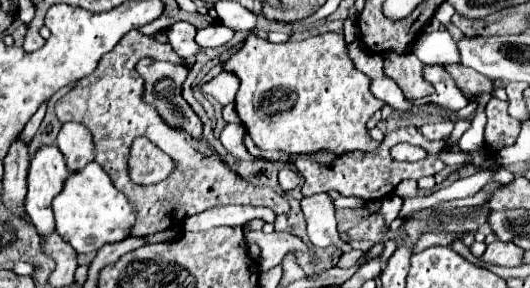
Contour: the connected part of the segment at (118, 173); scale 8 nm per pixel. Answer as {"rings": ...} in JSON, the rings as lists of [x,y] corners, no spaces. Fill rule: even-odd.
{"rings":[[[141,30],[127,32],[121,42],[101,58],[95,74],[87,80],[79,80],[71,92],[67,92],[57,104],[55,112],[61,122],[73,120],[87,126],[93,134],[95,146],[95,162],[111,176],[113,186],[127,196],[131,208],[135,210],[135,226],[131,234],[145,236],[159,230],[165,230],[187,216],[199,214],[213,206],[223,204],[251,204],[251,206],[267,206],[275,214],[289,212],[289,204],[283,196],[279,196],[271,188],[259,188],[235,172],[231,172],[225,164],[221,164],[219,156],[215,154],[213,146],[207,140],[191,140],[183,130],[169,128],[163,124],[157,110],[149,104],[141,102],[143,92],[143,78],[137,74],[135,64],[141,58],[151,60],[169,60],[173,64],[183,64],[185,60],[175,54],[169,44],[157,42],[153,36],[143,34]],[[135,138],[147,138],[163,152],[167,152],[179,166],[171,178],[165,178],[157,184],[139,186],[129,178],[129,150]]]}

